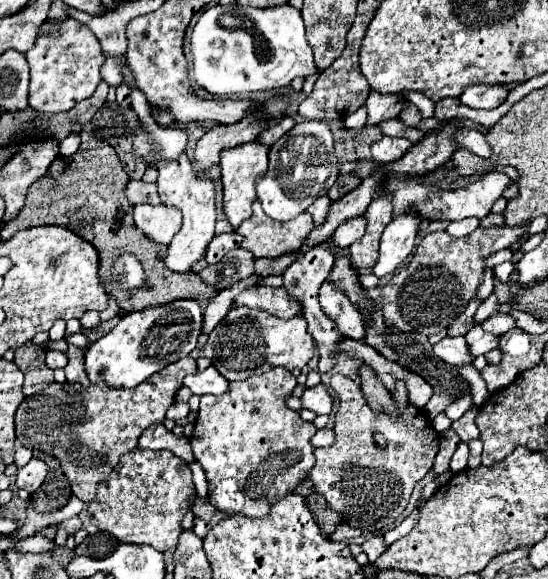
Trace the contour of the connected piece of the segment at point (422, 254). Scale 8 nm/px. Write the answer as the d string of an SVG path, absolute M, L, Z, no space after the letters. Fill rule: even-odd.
M478 226L462 238L454 238L448 232L426 234L410 264L400 268L400 272L382 288L384 322L402 332L420 332L426 336L446 330L474 298L484 274L482 260L500 248L508 248L524 232L526 226Z

